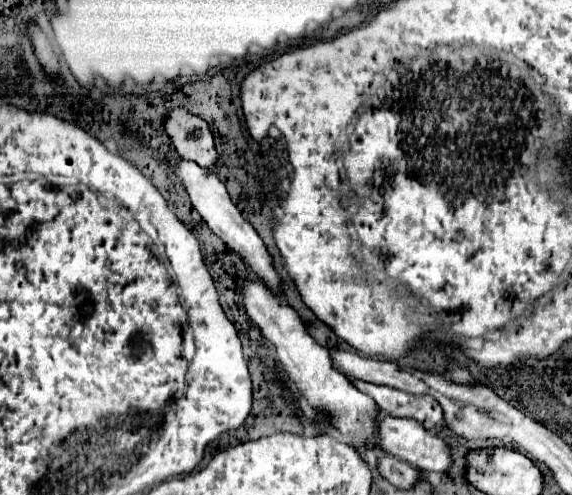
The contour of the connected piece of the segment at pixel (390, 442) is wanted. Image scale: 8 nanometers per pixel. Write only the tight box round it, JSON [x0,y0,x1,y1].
[373,417,451,473]

